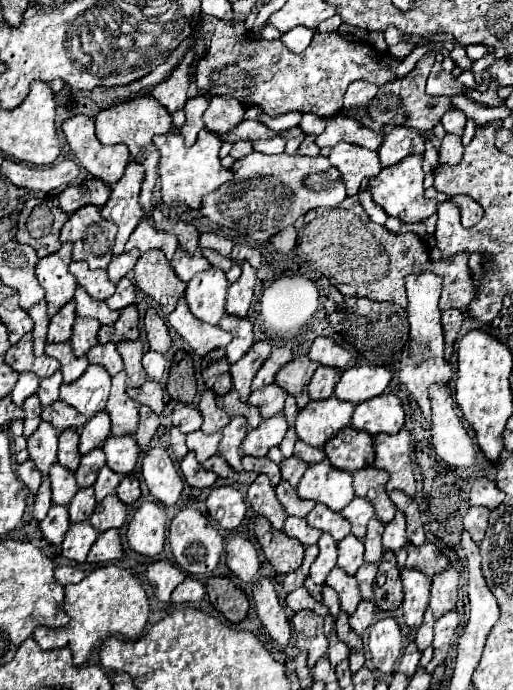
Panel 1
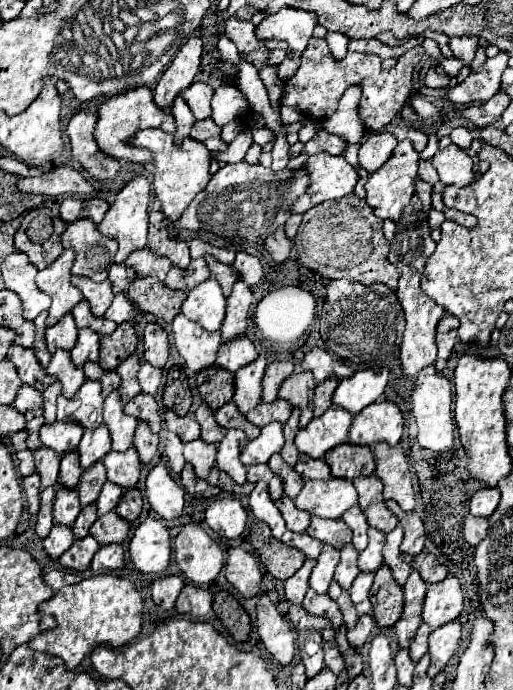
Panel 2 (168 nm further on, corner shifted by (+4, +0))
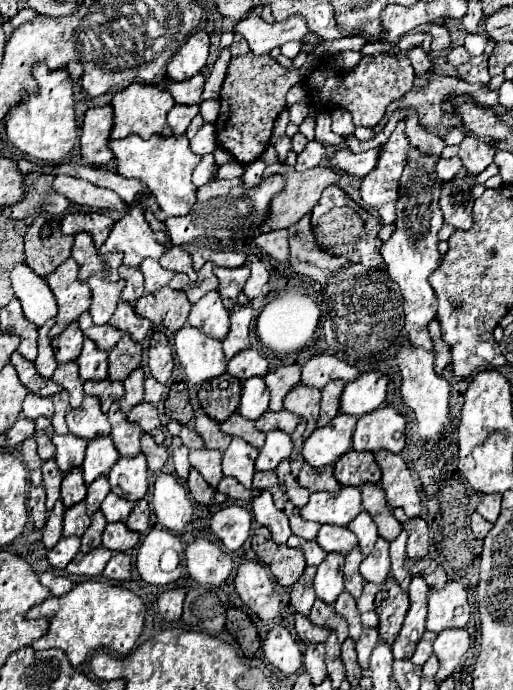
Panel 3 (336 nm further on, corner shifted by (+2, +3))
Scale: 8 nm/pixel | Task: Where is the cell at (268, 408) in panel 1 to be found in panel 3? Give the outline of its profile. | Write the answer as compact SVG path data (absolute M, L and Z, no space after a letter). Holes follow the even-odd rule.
M268 410L266 416L260 416L260 420L256 420L256 428L262 432L270 432L270 430L284 430L288 434L294 432L294 428L298 426L300 416L288 412L288 410L280 410L280 412L272 412Z

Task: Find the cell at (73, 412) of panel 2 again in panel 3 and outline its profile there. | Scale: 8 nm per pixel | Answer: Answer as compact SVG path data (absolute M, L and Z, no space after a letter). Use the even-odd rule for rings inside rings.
M86 396L80 408L70 410L66 414L66 424L72 434L86 440L110 434L108 418L100 408L100 400L96 400L94 396Z

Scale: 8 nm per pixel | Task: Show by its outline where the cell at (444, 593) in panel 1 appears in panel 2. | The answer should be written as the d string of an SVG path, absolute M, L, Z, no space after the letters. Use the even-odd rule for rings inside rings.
M448 575L442 583L428 587L422 621L428 627L438 629L460 617L462 603L464 603L464 597L462 597L460 581L454 575Z

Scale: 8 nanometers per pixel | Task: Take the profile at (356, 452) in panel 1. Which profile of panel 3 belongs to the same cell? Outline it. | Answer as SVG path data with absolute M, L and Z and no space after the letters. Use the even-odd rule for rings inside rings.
M350 450L334 464L334 476L342 486L360 486L380 482L380 468L372 452Z

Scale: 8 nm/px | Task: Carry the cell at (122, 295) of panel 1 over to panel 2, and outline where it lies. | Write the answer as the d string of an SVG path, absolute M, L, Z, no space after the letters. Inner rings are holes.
M118 293L116 297L114 297L114 301L112 301L112 307L104 313L104 317L106 319L110 319L110 321L114 321L114 323L138 323L138 319L140 319L140 311L138 311L138 307L134 307L132 303L130 303L130 299L124 295L124 293Z

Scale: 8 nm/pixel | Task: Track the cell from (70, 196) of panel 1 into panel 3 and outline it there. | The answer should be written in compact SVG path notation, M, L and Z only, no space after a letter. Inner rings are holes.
M72 212L66 214L62 220L62 232L64 234L78 234L78 232L88 232L96 244L96 248L100 248L104 244L104 240L110 234L114 220L104 214L104 212Z

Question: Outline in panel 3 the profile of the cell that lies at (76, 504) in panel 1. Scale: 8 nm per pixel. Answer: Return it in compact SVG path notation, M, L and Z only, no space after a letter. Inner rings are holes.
M100 510L94 512L90 526L88 526L88 530L84 532L84 536L82 536L82 552L88 552L88 550L100 546L100 536L102 536L102 530L104 530L106 524L108 524L108 522L106 522L104 514L102 514Z

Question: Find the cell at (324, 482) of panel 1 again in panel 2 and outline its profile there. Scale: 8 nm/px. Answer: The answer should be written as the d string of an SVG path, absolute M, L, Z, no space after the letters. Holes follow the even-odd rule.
M348 479L306 481L298 499L294 499L300 511L322 519L340 519L350 507L358 503L358 493Z

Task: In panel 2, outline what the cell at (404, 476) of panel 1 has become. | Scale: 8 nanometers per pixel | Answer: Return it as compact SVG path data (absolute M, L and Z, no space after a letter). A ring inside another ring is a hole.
M388 443L374 445L374 459L376 459L374 475L384 483L384 499L396 501L404 511L414 511L414 491L412 491L410 471L408 471L408 463L406 463L406 457L400 445L396 447L390 447Z

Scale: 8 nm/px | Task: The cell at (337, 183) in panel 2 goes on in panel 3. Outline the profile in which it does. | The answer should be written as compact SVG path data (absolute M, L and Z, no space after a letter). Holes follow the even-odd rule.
M268 145L265 152L261 155L261 159L266 163L266 169L264 170L264 176L270 176L270 174L282 174L286 178L286 188L282 190L282 194L278 194L274 200L272 200L272 206L270 206L270 218L264 226L260 226L252 236L258 236L262 232L270 232L274 228L290 228L294 226L302 216L306 216L308 212L312 212L312 208L318 204L320 200L320 194L332 186L332 184L338 184L342 174L336 172L334 168L330 166L316 166L316 168L310 168L310 170L304 170L304 172L296 172L296 168L292 166L282 166L275 160L276 150L273 145Z

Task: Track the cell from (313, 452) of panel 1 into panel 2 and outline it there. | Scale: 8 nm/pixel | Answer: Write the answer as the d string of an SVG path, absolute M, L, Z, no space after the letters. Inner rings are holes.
M300 455L294 469L304 479L330 479L330 469L328 469L328 463L324 459L310 459L310 457Z

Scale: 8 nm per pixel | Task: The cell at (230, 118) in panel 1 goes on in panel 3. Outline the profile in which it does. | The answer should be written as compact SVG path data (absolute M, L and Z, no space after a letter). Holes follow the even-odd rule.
M196 74L184 82L168 82L168 92L176 100L176 104L200 104L204 90L204 76Z

